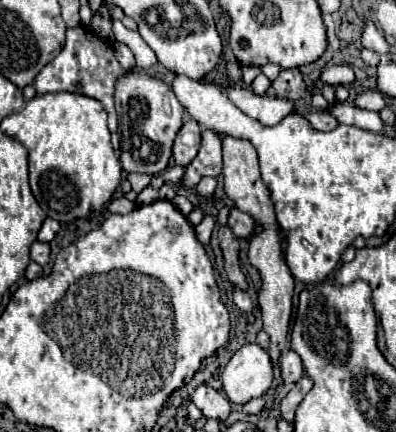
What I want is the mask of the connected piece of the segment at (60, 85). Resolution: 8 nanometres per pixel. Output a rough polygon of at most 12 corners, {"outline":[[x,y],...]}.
{"outline":[[86,27],[38,73],[40,95],[98,99],[114,133],[114,85],[126,69]]}

